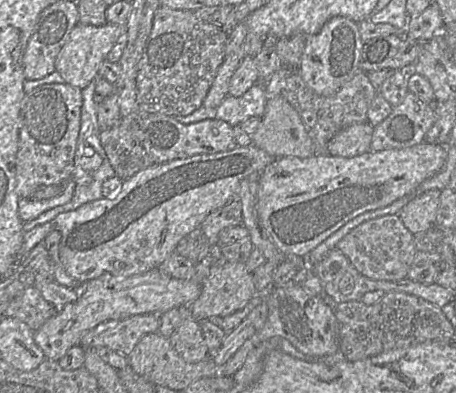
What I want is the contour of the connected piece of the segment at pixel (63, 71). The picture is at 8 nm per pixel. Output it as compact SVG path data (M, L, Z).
M77 23L58 55L55 71L62 76L64 83L79 89L86 88L98 77L101 64L126 30L125 25L106 23L103 26L90 26Z

